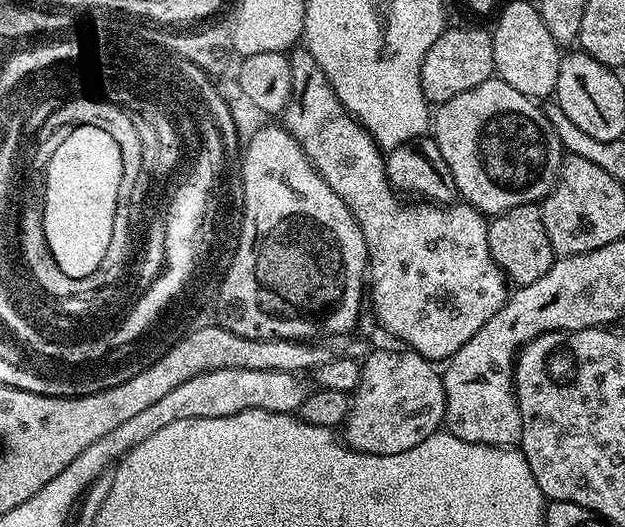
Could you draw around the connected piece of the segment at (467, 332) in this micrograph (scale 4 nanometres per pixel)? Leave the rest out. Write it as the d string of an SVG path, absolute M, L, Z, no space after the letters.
M295 49L290 52L289 58L291 72L293 73L293 89L291 90L291 100L285 112L285 126L290 135L298 141L303 151L306 152L311 163L319 170L319 175L333 189L333 193L337 193L337 197L341 197L341 201L345 201L345 205L359 223L359 228L365 237L369 260L369 299L370 302L371 299L375 302L375 315L379 318L380 325L393 338L400 339L403 342L400 344L404 348L415 351L421 357L432 361L440 361L439 359L443 359L442 361L450 360L451 356L457 353L457 349L461 349L461 345L465 345L465 341L469 341L469 337L473 337L473 333L477 333L477 329L481 329L481 325L485 325L485 321L489 321L489 317L493 317L493 313L497 313L497 309L501 309L501 305L507 303L509 280L497 265L497 261L493 259L493 253L489 253L488 220L483 212L477 210L466 201L456 201L450 205L440 205L430 201L405 201L404 196L396 191L395 186L389 181L384 152L379 144L375 142L375 138L347 112L345 105L341 105L341 101L325 73L325 69L321 69L321 65L317 65L317 57L313 57L313 53L309 50Z

